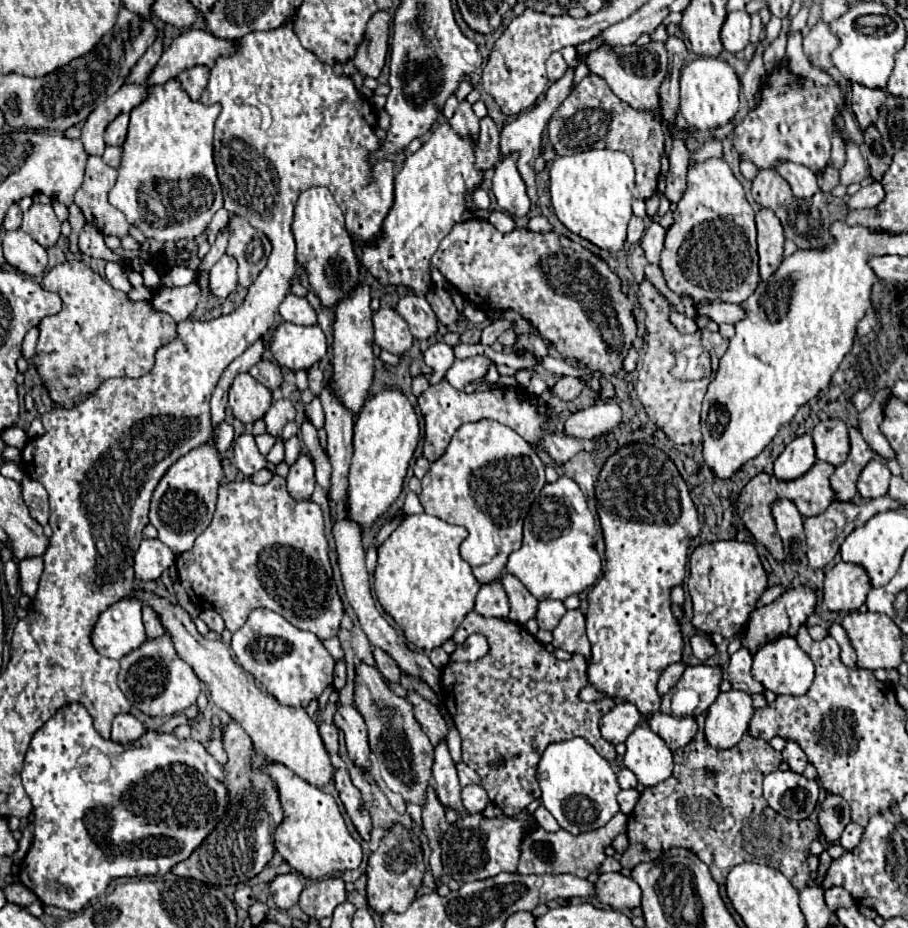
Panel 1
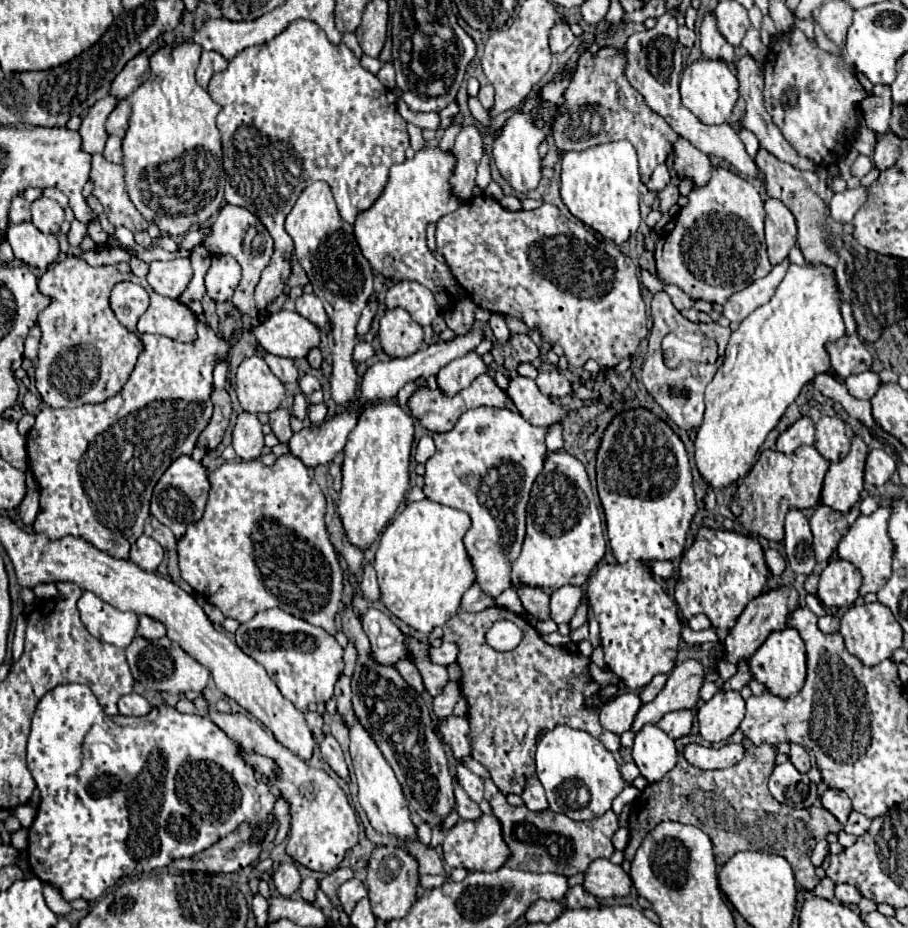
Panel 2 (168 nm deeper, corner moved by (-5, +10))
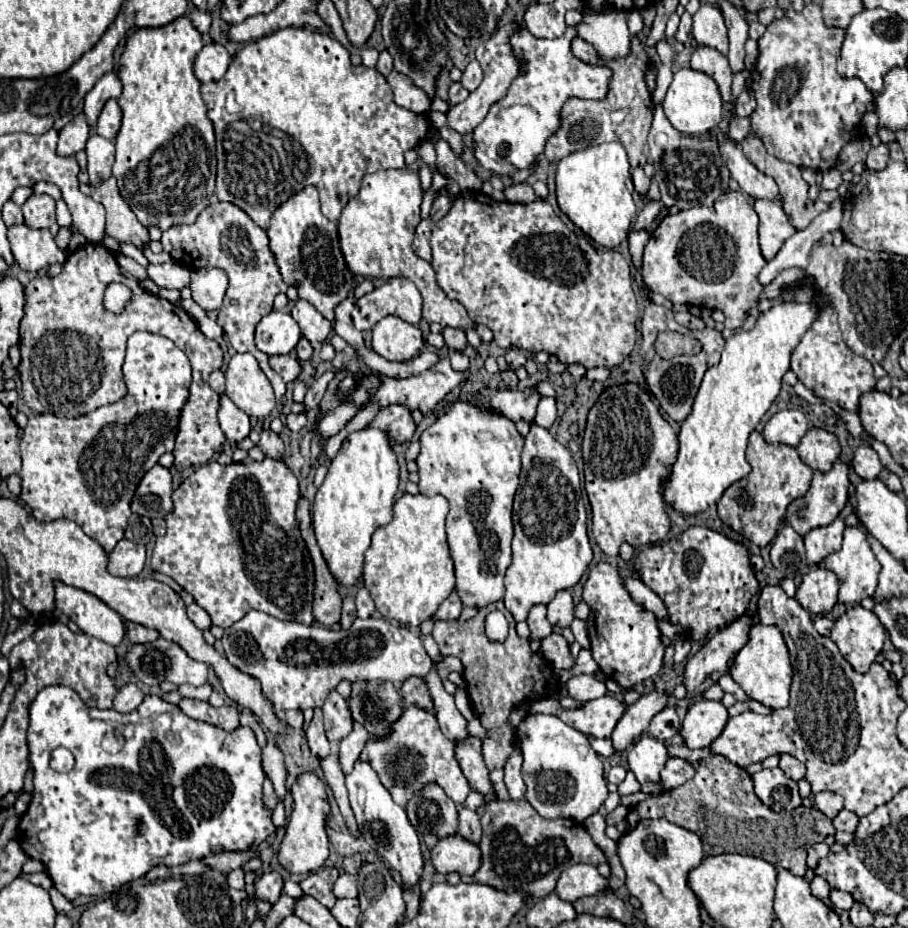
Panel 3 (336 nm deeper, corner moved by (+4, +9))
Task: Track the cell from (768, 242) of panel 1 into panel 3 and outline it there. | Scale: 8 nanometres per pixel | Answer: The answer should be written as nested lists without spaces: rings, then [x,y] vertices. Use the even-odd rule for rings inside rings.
[[[769,199],[755,201],[755,211],[759,215],[759,245],[765,261],[771,261],[783,243],[795,233],[783,207]]]

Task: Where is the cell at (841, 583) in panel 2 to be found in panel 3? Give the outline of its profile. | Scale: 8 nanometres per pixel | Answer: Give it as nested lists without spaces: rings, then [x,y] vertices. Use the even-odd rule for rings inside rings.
[[[817,567],[809,571],[801,585],[797,587],[797,601],[807,611],[819,615],[829,613],[837,603],[837,591],[839,591],[839,579],[837,575],[827,567]]]

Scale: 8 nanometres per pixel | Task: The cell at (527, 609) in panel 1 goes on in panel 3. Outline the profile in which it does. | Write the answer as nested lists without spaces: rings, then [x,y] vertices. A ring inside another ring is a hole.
[[[545,605],[531,607],[527,623],[529,623],[529,629],[531,629],[531,639],[543,639],[543,637],[553,633],[553,627],[545,617]]]

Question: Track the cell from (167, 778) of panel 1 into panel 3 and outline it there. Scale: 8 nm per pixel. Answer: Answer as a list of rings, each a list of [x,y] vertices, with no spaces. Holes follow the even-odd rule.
[[[51,685],[39,691],[29,707],[27,745],[35,789],[29,809],[21,815],[17,841],[27,857],[45,865],[53,887],[69,901],[79,895],[101,897],[111,893],[129,881],[141,879],[157,865],[175,867],[223,849],[247,849],[275,833],[271,813],[263,805],[261,749],[247,727],[227,733],[183,715],[177,705],[155,695],[145,697],[131,713],[91,709],[71,687]],[[59,745],[75,755],[75,767],[69,773],[57,773],[49,767],[51,751]]]

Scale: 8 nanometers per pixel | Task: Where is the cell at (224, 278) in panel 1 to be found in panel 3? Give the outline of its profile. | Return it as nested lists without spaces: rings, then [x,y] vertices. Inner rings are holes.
[[[203,267],[191,273],[193,299],[205,309],[219,309],[227,291],[227,273],[219,267]]]

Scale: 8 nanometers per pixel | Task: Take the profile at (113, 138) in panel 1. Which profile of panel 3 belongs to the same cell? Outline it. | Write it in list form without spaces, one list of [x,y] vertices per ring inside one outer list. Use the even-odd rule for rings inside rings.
[[[109,99],[99,115],[99,121],[97,121],[97,127],[95,131],[105,137],[105,139],[115,139],[117,131],[121,127],[121,109],[117,105],[115,99]]]

